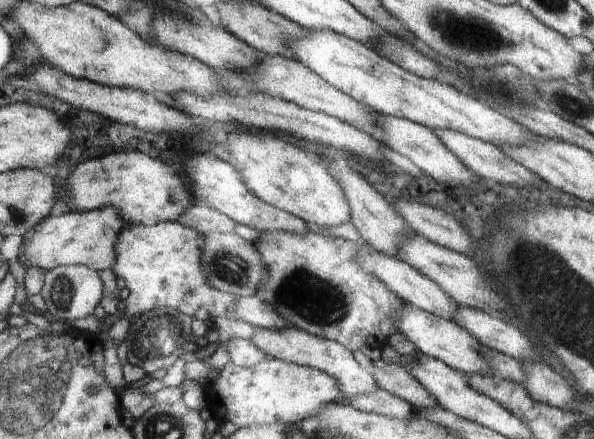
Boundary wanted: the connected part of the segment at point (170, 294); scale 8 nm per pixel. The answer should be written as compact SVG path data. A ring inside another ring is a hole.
M178 221L160 222L156 225L128 224L124 226L117 239L117 262L112 268L116 276L126 282L130 291L125 300L125 317L121 318L99 336L113 339L117 345L123 342L130 329L130 318L150 312L154 308L172 308L190 319L207 321L208 317L232 318L235 296L218 291L204 278L202 256L206 253L204 237L192 228L182 226Z

